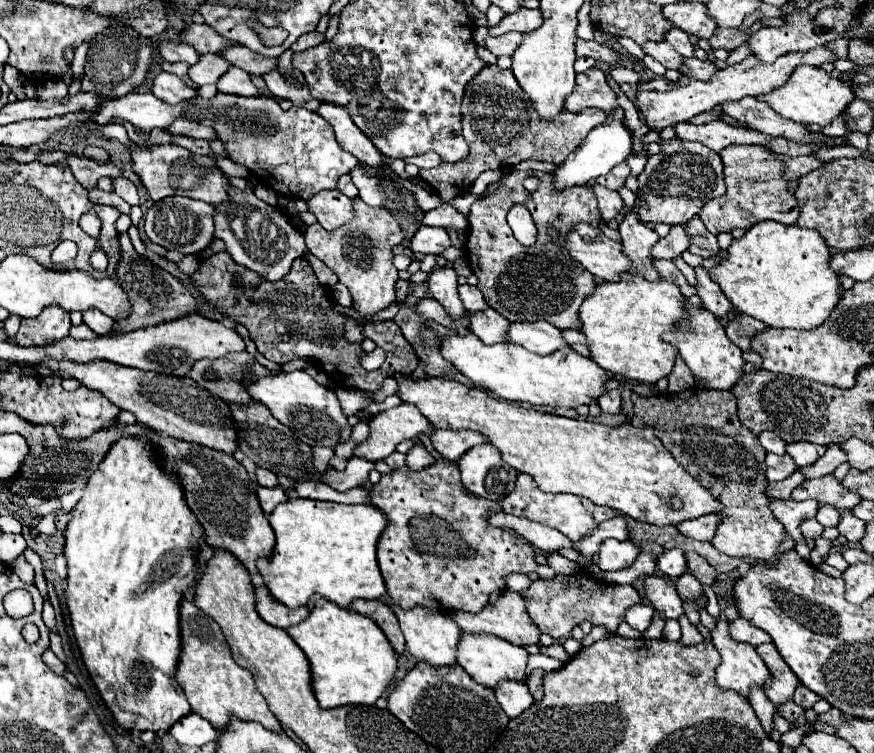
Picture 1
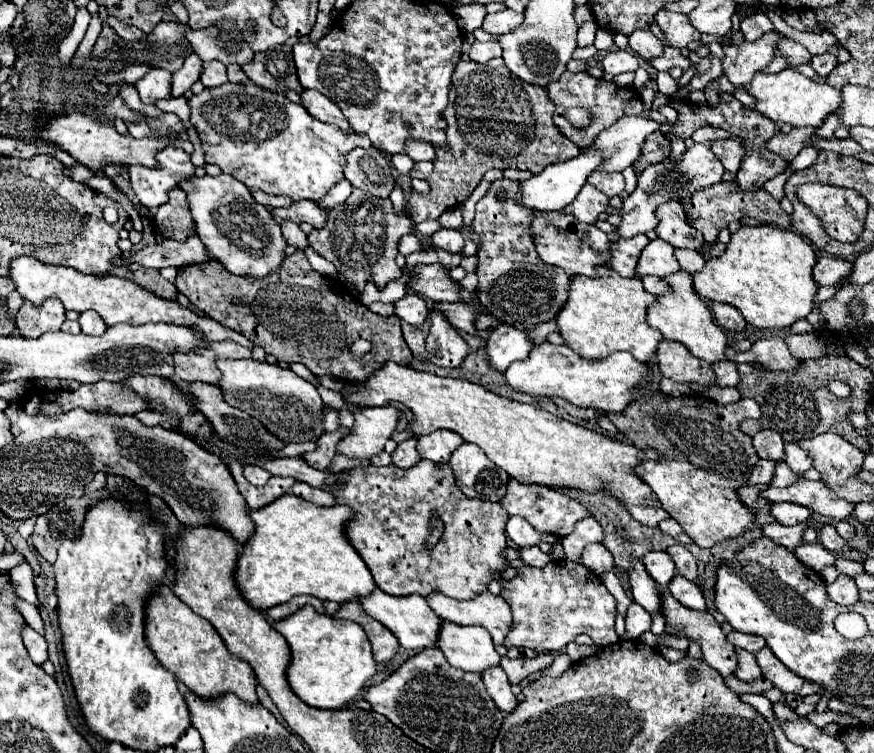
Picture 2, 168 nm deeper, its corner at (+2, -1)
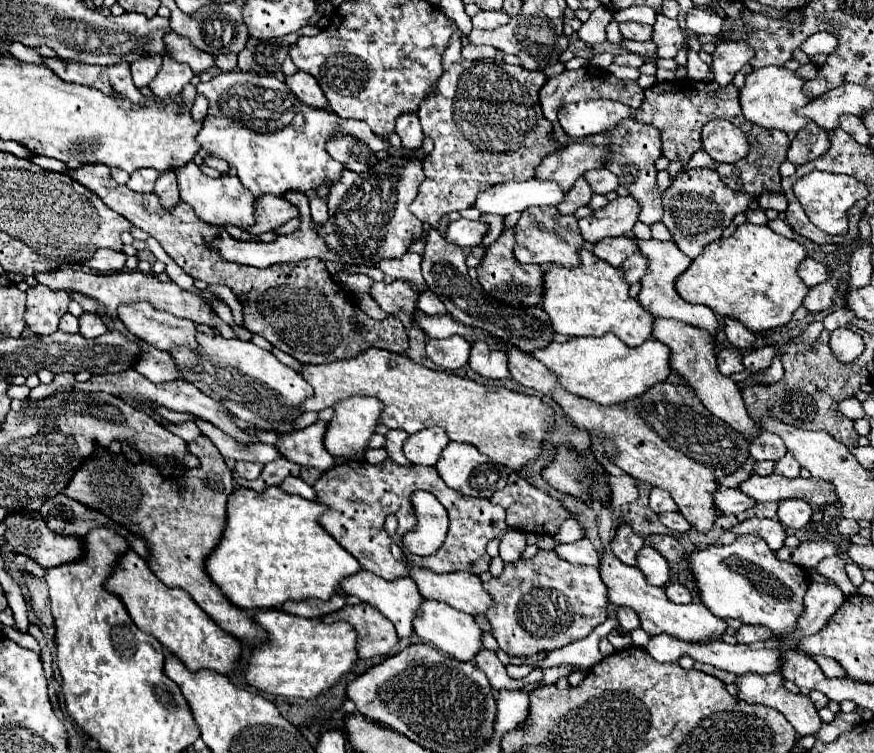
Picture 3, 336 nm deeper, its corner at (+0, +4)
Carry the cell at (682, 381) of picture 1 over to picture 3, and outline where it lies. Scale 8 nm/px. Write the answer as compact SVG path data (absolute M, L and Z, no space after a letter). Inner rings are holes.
M654 319L654 331L652 337L662 341L666 347L670 347L670 367L674 371L678 371L696 391L696 395L702 399L704 407L718 415L722 421L726 421L728 425L732 425L736 431L742 431L746 437L754 437L760 433L760 427L754 427L752 419L746 413L744 401L742 401L742 393L736 387L736 383L722 375L718 371L716 365L716 349L714 343L710 343L710 335L706 335L704 331L698 331L694 327L686 327L686 323L678 323L674 319Z

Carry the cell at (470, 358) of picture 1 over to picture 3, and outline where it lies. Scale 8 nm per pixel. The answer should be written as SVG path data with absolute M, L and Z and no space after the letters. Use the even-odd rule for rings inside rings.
M616 335L572 337L566 343L552 341L548 347L532 351L530 357L542 361L566 391L600 405L616 405L634 399L664 381L670 373L668 347L656 339L648 339L638 347L626 347Z

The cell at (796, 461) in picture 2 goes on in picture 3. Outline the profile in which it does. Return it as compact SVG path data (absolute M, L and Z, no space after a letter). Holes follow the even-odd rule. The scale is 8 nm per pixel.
M786 453L780 461L776 461L776 471L774 473L794 479L794 477L800 475L800 463L796 461L796 457L792 453Z

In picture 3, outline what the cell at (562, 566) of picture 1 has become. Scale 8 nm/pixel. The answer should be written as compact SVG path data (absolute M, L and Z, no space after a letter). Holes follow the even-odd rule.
M508 529L502 539L500 539L500 557L506 561L506 563L514 563L522 557L524 549L526 549L526 533L522 531L514 531L514 529Z

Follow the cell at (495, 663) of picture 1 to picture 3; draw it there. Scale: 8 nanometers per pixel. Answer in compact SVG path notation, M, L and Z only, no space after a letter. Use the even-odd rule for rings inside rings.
M424 601L422 603L422 611L418 613L418 617L414 619L414 633L430 643L436 645L442 653L458 659L458 661L472 661L474 655L478 655L484 645L482 645L482 629L478 627L478 623L474 621L472 615L462 613L446 603L438 603L438 601Z

